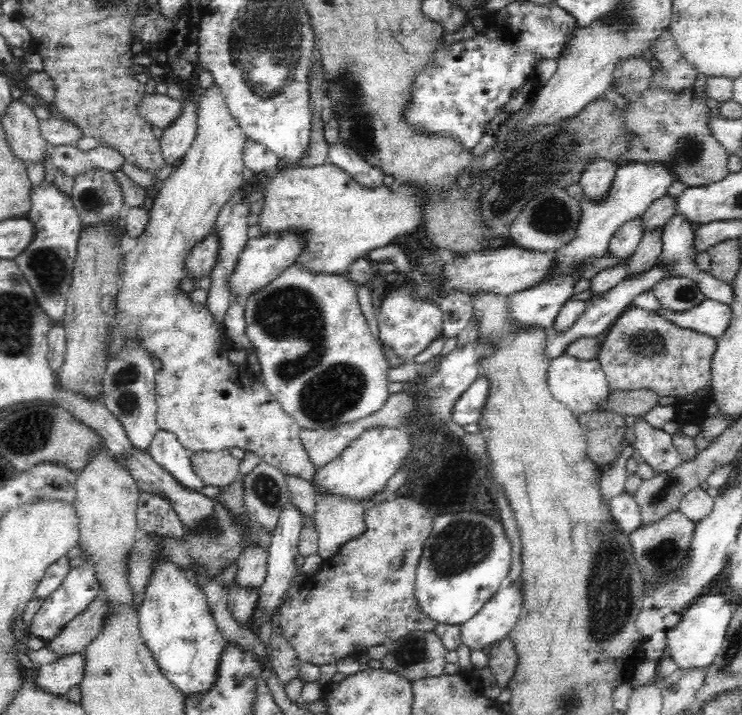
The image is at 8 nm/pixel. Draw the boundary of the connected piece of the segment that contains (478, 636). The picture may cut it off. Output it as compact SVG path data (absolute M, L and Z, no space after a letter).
M521 581L500 587L478 613L461 625L461 644L470 651L482 651L508 637L519 619L524 595Z

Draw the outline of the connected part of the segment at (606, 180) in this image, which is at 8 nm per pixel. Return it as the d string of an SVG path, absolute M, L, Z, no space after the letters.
M592 160L586 164L579 184L582 185L584 195L593 202L602 202L608 196L608 190L614 183L617 166L609 160Z

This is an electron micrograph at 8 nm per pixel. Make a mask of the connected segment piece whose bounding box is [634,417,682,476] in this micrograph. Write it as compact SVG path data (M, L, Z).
M638 417L634 427L635 448L642 462L648 464L652 469L653 476L660 476L682 464L676 447L672 445L670 434L650 426L644 417Z

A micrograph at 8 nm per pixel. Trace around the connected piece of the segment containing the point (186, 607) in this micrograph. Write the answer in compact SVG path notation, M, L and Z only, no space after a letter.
M157 561L142 604L137 606L139 627L159 671L183 696L204 694L218 680L221 652L227 640L210 613L201 588L175 564Z

